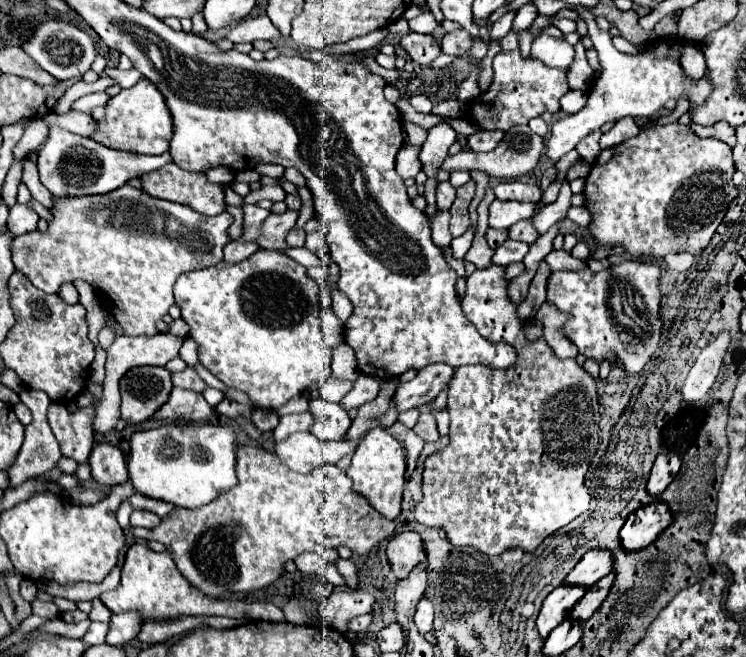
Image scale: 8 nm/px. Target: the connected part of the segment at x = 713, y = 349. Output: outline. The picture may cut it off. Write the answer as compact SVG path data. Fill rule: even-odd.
M724 331L716 337L716 341L712 341L708 347L702 349L702 353L694 361L686 381L682 385L682 405L692 405L710 391L710 387L714 385L714 379L720 371L722 357L724 357L724 351L728 349L728 345L730 345L730 333Z

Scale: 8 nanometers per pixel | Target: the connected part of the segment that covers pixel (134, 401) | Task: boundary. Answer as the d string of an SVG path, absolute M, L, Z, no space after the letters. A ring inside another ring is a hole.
M134 367L120 379L120 413L128 425L148 421L172 391L166 367Z

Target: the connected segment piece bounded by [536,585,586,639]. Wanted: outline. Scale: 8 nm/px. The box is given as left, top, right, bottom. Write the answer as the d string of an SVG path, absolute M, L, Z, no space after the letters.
M560 585L556 587L542 603L540 615L536 619L536 629L542 639L550 635L552 629L556 629L564 617L570 613L570 609L576 605L576 601L586 593L584 587L570 587L570 585Z

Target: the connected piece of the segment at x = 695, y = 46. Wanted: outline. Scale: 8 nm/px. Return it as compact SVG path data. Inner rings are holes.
M691 42L686 45L680 62L688 77L700 79L705 75L707 66L704 54L698 43Z

